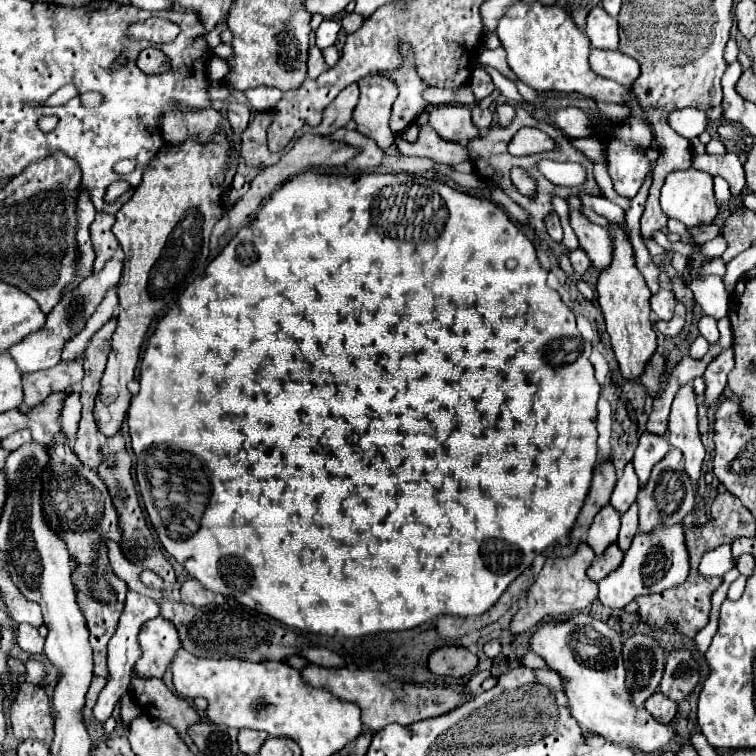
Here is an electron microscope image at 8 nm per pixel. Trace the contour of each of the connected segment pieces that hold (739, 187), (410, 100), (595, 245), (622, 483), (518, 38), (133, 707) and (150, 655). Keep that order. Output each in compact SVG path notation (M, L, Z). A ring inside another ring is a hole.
M735 153L716 156L709 154L693 156L692 167L703 169L713 177L721 175L723 179L727 179L729 185L731 185L731 195L733 197L739 197L743 193L745 171L743 171L743 165L741 165L741 161Z
M403 61L403 65L397 71L391 73L379 73L387 79L393 79L393 83L399 89L399 97L393 103L393 113L389 127L395 135L403 133L405 127L415 123L417 115L429 107L429 103L423 99L423 91L429 87L421 83L413 61Z
M571 211L571 227L579 237L579 245L587 251L593 265L603 271L613 257L613 237L607 229L591 223L583 213Z
M627 463L623 477L617 481L615 491L611 495L611 505L615 507L615 511L619 511L619 515L623 515L637 499L637 491L639 491L639 481L637 475L633 471L633 465Z
M539 1L513 3L497 27L497 37L507 51L507 63L519 81L537 93L581 93L597 103L627 105L633 101L631 85L619 85L599 77L589 67L589 39L575 27L569 15L557 7L545 7Z
M125 693L125 695L121 697L121 721L123 721L125 725L129 725L131 719L135 719L139 713L141 713L141 711L139 711L135 699L133 699L129 693Z
M163 617L147 621L139 633L139 649L141 659L135 667L141 677L163 677L173 655L181 649L177 629Z

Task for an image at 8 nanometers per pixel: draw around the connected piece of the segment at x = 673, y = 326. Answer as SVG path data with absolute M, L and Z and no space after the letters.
M677 305L677 307L675 307L675 317L673 317L671 321L657 321L657 323L655 323L655 329L657 329L659 333L667 335L667 337L677 337L677 335L681 333L683 325L685 325L685 315L687 315L685 307L683 307L683 305Z

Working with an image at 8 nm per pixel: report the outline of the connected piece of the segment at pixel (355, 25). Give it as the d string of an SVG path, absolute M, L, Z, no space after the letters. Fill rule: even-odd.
M349 13L349 15L343 17L341 25L343 25L343 29L345 29L347 33L353 33L353 31L357 31L357 29L363 25L363 17L357 15L357 13Z

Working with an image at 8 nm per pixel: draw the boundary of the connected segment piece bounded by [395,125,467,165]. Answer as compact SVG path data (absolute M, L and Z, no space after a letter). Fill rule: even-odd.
M421 125L419 127L419 137L417 137L415 143L409 143L403 137L397 137L395 139L395 147L403 155L427 157L427 159L431 159L435 163L455 165L455 163L467 161L467 149L463 145L449 143L449 141L441 139L429 125Z

